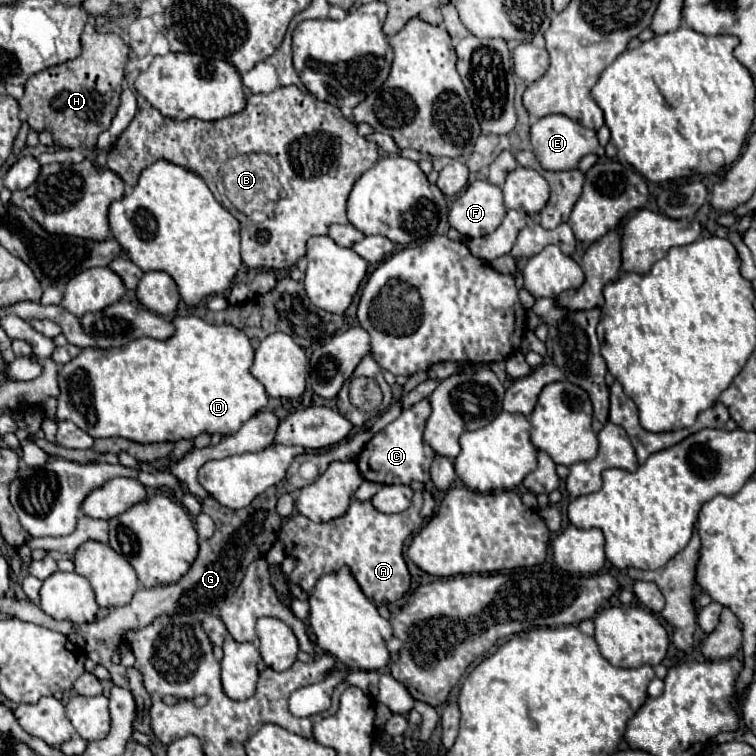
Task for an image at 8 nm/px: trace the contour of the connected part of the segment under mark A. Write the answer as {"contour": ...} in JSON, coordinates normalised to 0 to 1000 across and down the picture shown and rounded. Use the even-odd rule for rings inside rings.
{"contour":[[[549,649],[544,671],[522,681],[501,679],[491,663],[470,660],[454,684],[440,687],[435,692],[414,692],[401,681],[377,687],[369,705],[369,716],[374,718],[377,731],[393,745],[388,758],[382,761],[385,769],[393,771],[403,784],[411,784],[425,761],[446,758],[451,750],[462,750],[478,782],[493,798],[501,800],[528,795],[544,774],[544,758],[533,739],[533,718],[560,694],[560,687],[554,684],[557,668],[560,655],[557,649]]]}

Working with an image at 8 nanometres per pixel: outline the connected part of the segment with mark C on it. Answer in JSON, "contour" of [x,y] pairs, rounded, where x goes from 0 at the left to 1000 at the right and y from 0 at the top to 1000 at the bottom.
{"contour":[[[560,528],[552,536],[536,541],[520,560],[515,560],[488,586],[483,586],[472,607],[478,628],[485,636],[504,642],[541,642],[546,636],[567,639],[570,636],[567,622],[575,604],[575,598],[560,583],[560,570],[567,546],[570,536],[565,528]]]}

